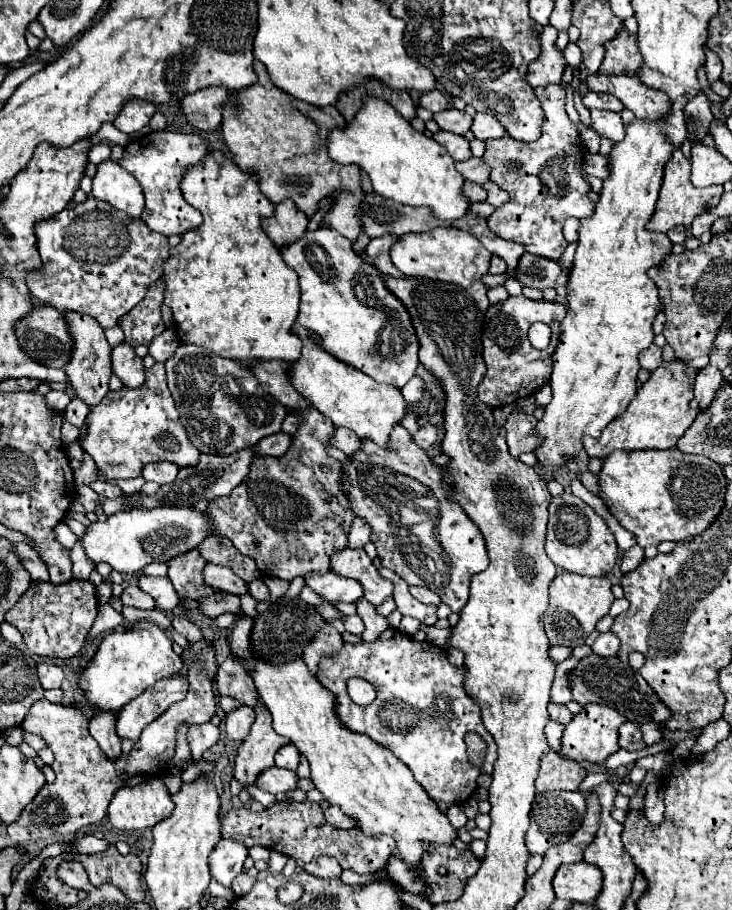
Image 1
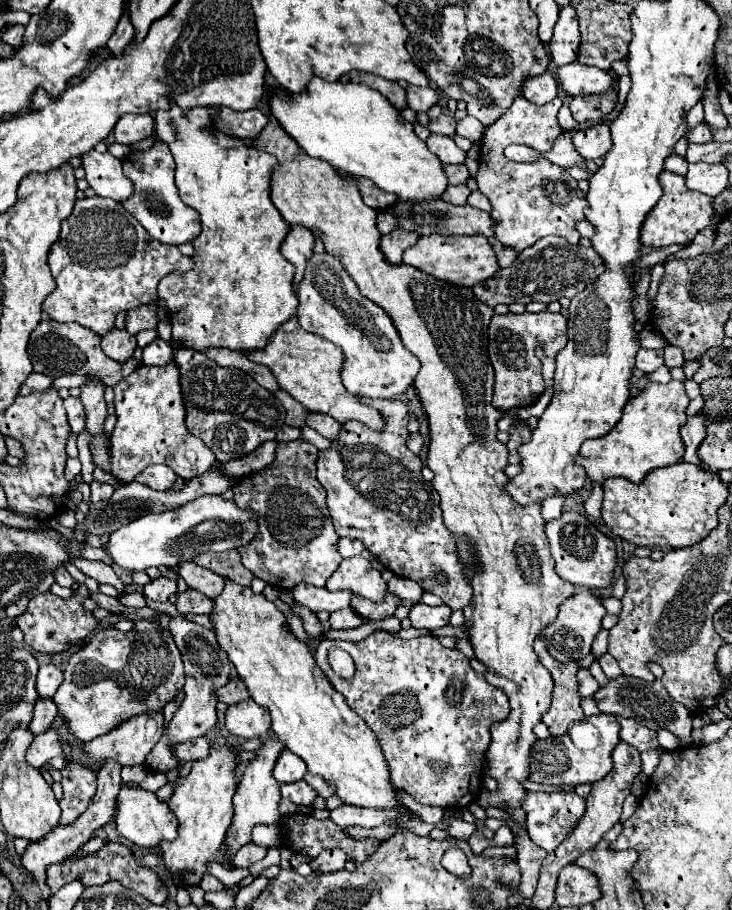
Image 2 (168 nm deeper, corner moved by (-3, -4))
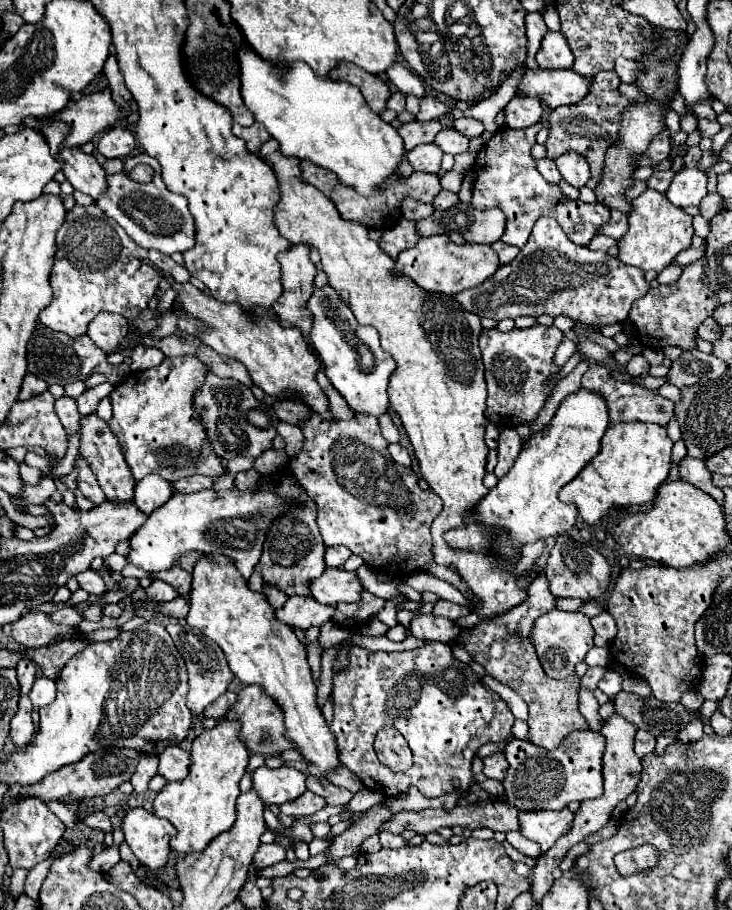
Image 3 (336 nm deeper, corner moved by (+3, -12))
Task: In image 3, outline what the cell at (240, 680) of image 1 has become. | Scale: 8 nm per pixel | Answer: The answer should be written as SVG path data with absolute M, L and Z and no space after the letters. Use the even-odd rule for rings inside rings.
M224 692L216 702L212 702L210 706L204 708L204 716L206 718L224 718L234 702L236 702L236 694L234 692Z

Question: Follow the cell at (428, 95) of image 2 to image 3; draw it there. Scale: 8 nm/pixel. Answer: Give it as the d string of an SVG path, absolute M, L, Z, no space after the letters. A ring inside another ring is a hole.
M392 92L390 94L390 98L386 100L386 108L390 108L390 110L394 110L394 112L402 112L404 110L404 100L406 100L406 96L402 94L402 92Z

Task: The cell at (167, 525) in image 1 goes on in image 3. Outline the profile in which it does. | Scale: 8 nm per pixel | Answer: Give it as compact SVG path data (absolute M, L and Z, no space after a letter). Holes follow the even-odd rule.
M260 478L256 488L248 488L244 492L238 488L208 488L194 494L172 494L172 498L154 510L144 526L130 538L132 550L128 554L128 562L144 568L146 572L156 572L160 568L176 566L180 554L190 550L200 554L220 552L234 560L244 578L250 578L262 554L262 544L270 524L284 516L290 508L302 504L302 500L278 496L274 492L274 484L276 482L272 478Z

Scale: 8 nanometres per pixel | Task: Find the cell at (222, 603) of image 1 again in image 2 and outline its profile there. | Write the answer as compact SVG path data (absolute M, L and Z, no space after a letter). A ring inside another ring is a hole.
M186 590L186 592L178 594L178 600L176 600L176 610L180 614L206 614L206 616L210 616L212 608L214 608L214 600L204 596L202 592L196 592L196 590Z

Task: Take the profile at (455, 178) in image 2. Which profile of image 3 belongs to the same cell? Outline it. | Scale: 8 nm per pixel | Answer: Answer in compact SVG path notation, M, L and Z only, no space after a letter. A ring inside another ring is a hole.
M300 160L300 178L306 184L316 186L322 194L326 194L336 210L340 212L340 216L348 222L360 222L366 228L376 228L376 230L388 230L390 226L394 226L400 220L402 214L402 200L404 198L414 198L420 202L432 202L434 196L442 190L440 188L440 176L436 174L424 174L424 172L414 172L410 176L402 176L398 172L394 172L392 176L388 176L388 180L384 184L380 184L380 192L374 196L360 196L354 188L344 186L338 176L334 176L334 172L320 168L316 164L312 164L310 160Z

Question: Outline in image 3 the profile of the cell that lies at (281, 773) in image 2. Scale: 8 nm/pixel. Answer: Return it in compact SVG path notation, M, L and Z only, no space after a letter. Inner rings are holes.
M258 768L252 776L254 780L254 790L258 798L266 806L280 806L284 802L292 802L298 796L302 796L306 788L306 774L298 772L296 768Z

